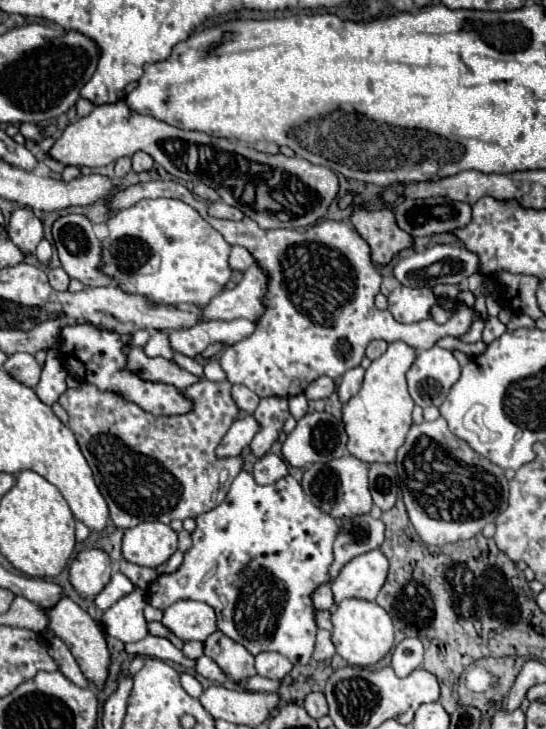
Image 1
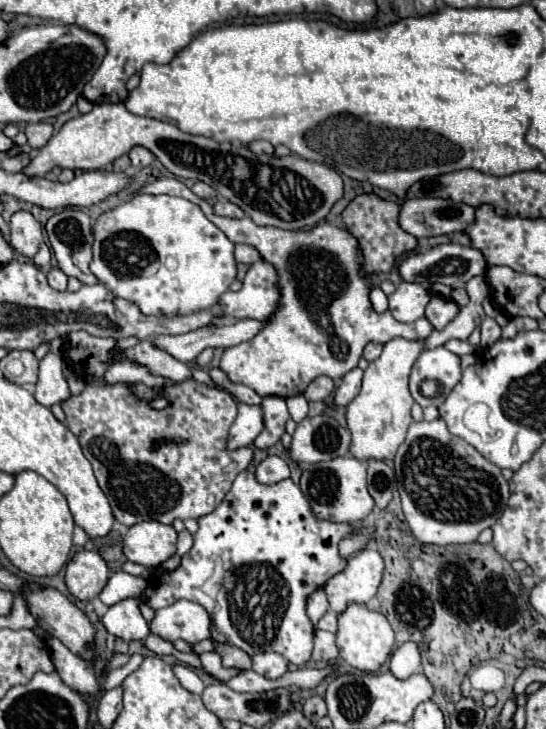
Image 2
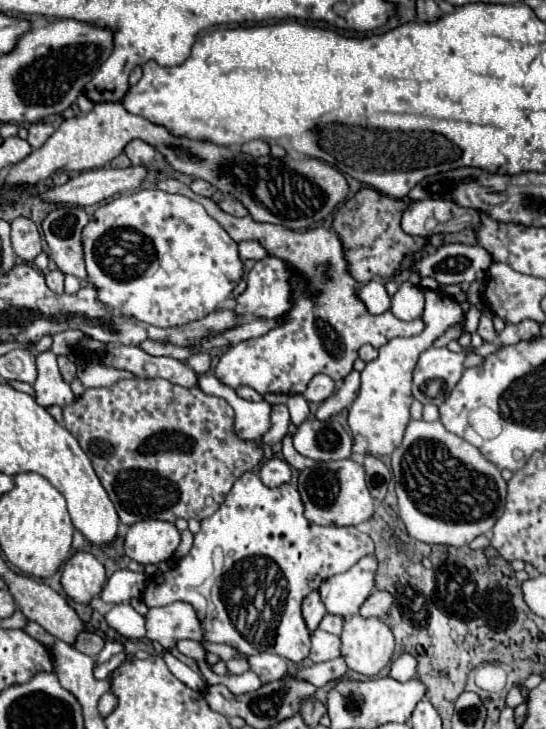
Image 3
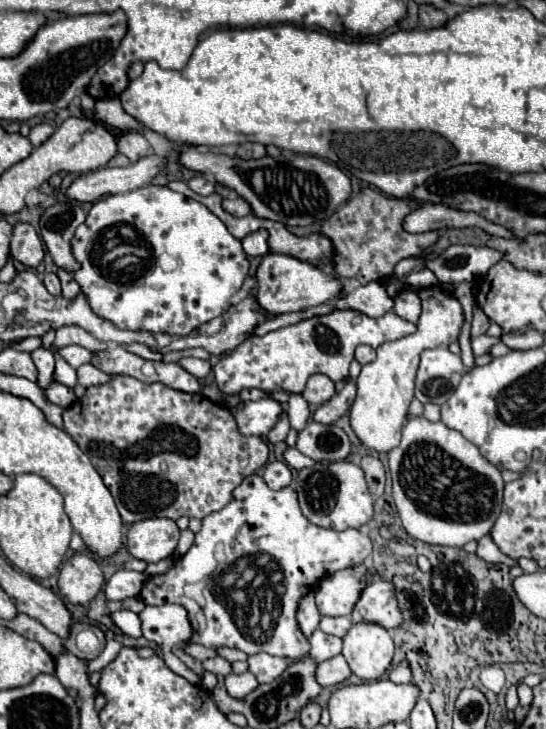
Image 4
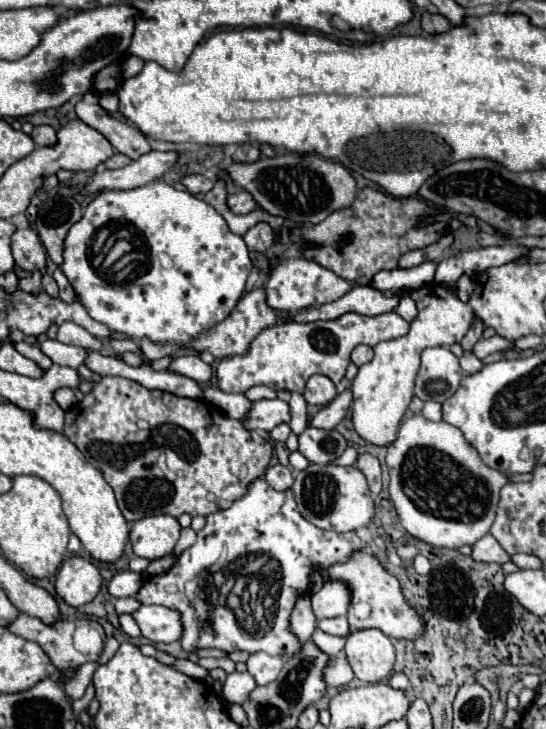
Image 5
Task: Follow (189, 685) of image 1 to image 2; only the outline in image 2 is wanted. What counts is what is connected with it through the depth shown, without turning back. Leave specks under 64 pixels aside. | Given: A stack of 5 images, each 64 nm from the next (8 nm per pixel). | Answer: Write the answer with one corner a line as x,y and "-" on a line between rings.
176,664
176,666
172,666
172,670
174,670
176,678
180,680
180,684
182,684
186,690
190,690
190,692
194,692
194,694
200,694
200,692
204,690
204,682
198,678
198,674
196,674
192,668
188,668
188,666
184,666
184,664

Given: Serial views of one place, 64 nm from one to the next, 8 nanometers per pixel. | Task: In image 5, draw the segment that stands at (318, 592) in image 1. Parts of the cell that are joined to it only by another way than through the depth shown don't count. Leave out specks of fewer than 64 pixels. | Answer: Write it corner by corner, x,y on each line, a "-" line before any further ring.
308,594
300,596
294,606
292,616
290,616
290,630
302,644
306,640
310,640
312,632
316,630
316,620
314,620
314,614
310,612
310,596

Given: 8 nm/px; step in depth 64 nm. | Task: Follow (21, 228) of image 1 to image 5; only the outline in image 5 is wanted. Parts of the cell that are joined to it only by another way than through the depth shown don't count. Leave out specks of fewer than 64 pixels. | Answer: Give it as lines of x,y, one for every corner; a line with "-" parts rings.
30,228
16,230
12,236
14,262
24,272
44,272
46,270
46,250
38,240
38,234

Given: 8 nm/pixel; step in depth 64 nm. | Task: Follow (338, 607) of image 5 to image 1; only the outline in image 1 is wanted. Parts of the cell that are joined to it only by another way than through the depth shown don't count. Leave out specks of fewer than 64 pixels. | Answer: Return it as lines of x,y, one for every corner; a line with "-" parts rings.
370,550
366,554
350,560
334,578
332,594
334,604
346,598
360,598
374,602
382,584
388,576
388,560
380,550

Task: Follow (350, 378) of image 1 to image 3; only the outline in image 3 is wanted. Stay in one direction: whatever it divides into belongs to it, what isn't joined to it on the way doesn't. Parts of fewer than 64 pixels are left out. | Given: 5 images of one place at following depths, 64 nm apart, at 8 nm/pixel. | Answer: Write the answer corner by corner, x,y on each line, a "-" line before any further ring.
350,372
346,376
342,388
320,404
320,408
316,410
316,418
318,420
330,420
332,416
336,416
342,410
346,410
356,400
358,388
360,388
360,374
358,372

